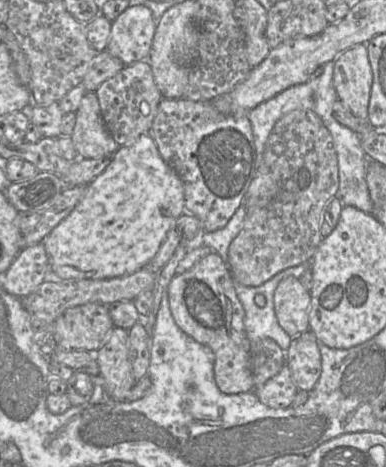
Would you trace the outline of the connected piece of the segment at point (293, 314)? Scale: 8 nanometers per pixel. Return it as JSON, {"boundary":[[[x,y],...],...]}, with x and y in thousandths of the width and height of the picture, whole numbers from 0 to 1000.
{"boundary":[[[764,593],[733,597],[710,627],[718,687],[754,722],[801,709],[803,625]]]}

